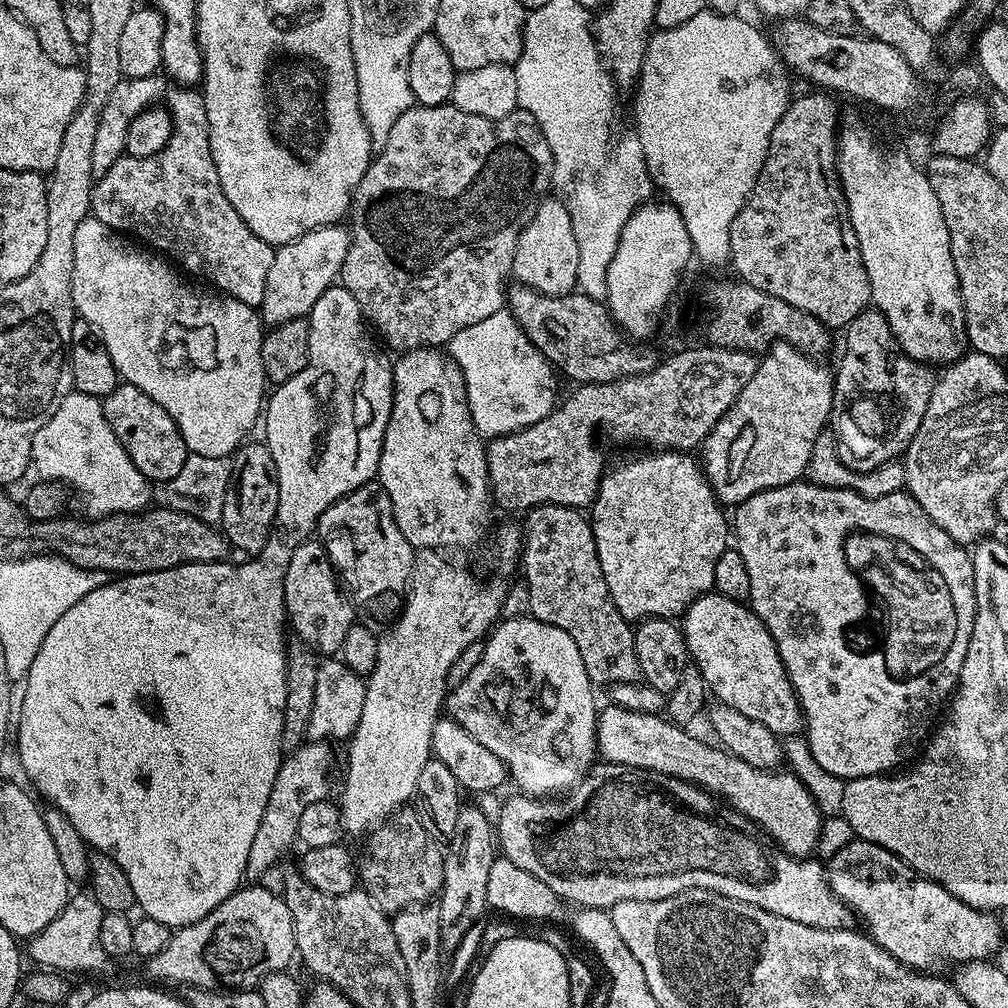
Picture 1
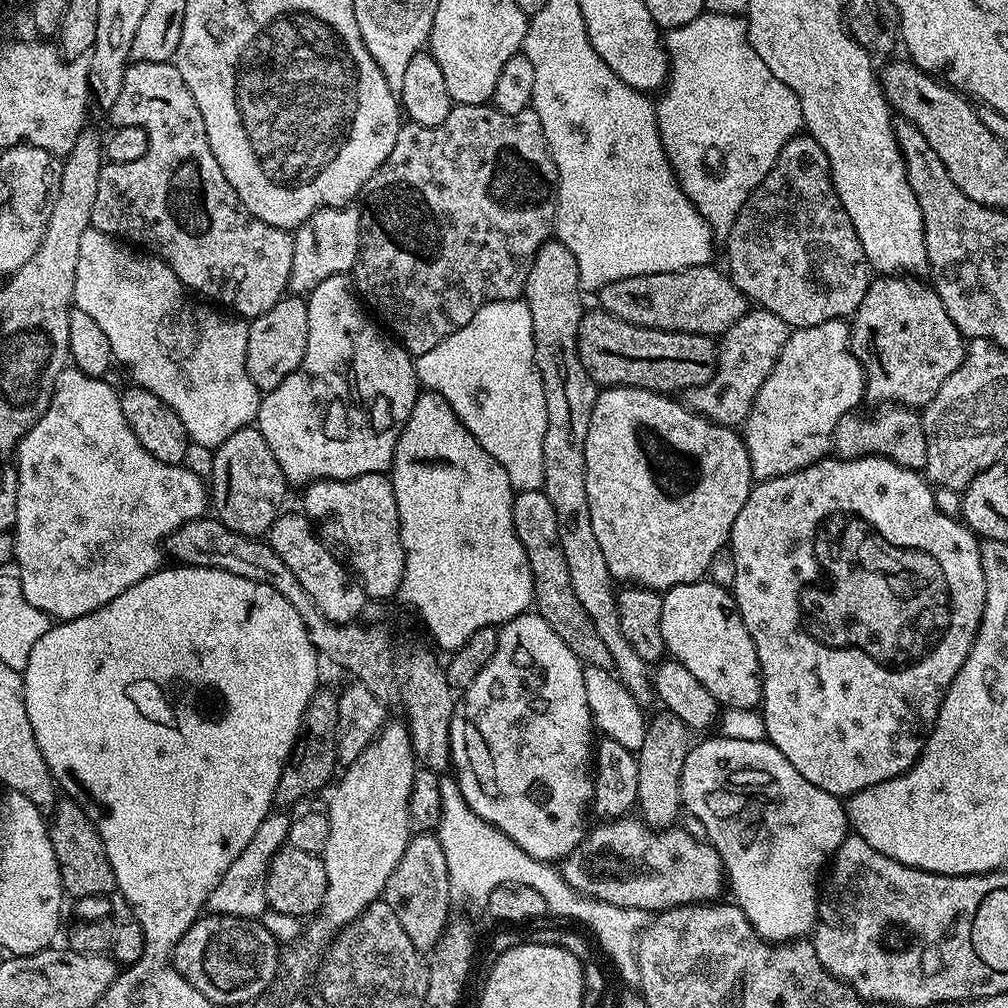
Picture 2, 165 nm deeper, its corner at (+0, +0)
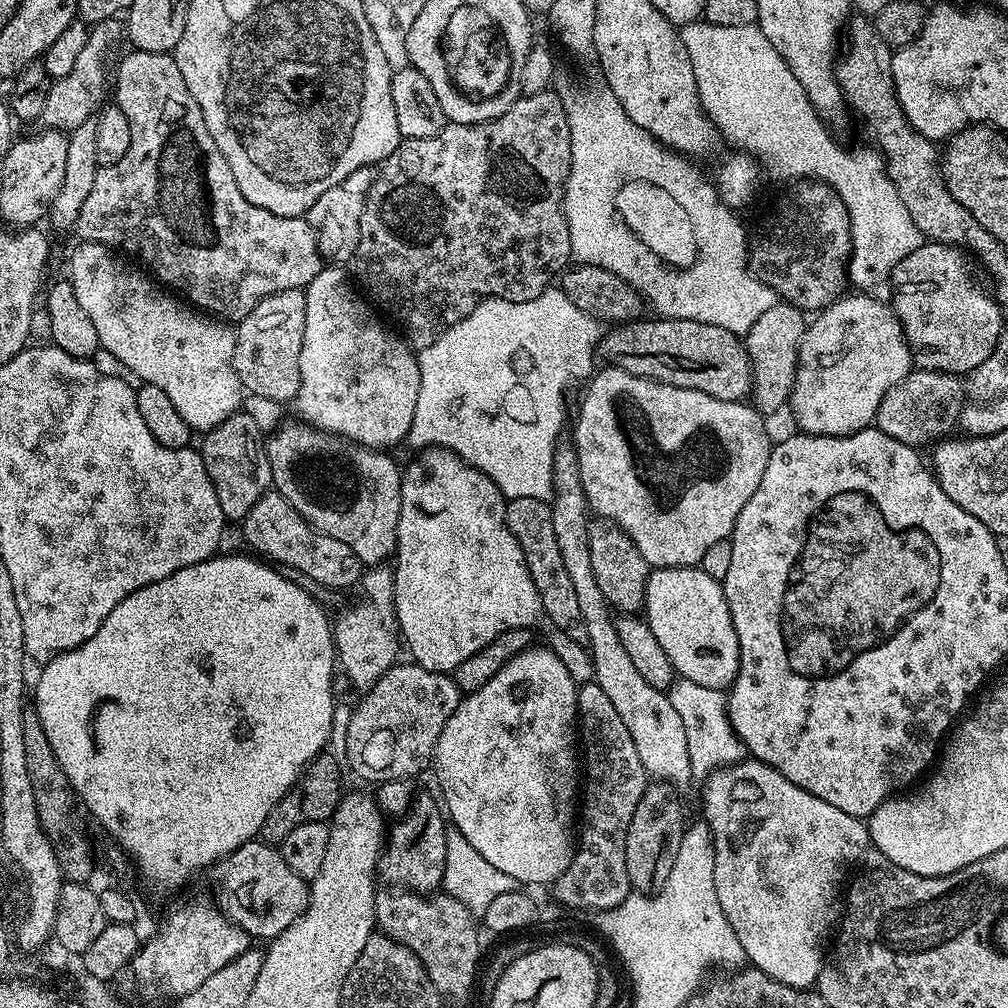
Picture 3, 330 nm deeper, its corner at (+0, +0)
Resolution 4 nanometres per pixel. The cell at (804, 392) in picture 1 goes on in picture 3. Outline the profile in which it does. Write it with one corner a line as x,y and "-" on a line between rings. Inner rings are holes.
845,294
839,300
821,308
804,329
798,350
796,377
790,397
792,416
801,433
809,436
849,436
869,427
875,421
878,406
886,398
890,386
898,386
902,378
913,371
912,352
904,337
904,327
895,312
872,294

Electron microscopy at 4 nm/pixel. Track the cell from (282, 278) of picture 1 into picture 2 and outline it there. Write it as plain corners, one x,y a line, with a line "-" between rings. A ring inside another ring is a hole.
355,203
341,204
338,208
319,208
306,222
295,229
294,262
290,262
290,278
288,292
292,294
307,294
318,286
318,282
326,282
326,278
343,276
351,273
356,266
358,250
360,249
360,209

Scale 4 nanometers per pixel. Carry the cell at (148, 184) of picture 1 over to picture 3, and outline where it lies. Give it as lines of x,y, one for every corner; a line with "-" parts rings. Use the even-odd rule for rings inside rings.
135,50
129,51
129,53
129,56
116,68
116,96
114,96
114,103
120,107
122,114
126,114
126,118
130,122
130,146
126,150
125,157
121,158
119,162
101,165
97,177
94,178
93,189
90,190
90,198
86,198
86,203
82,206
82,214
78,214
78,222
74,229
75,235
80,235
79,239
81,241
104,244
114,250
122,251
127,255
132,254
136,256
137,258
134,258
141,265
146,264
151,268
149,271
159,283
162,283
165,287
172,290
181,288
185,296
183,296
183,299
187,301
189,305
195,306
197,309
203,310
205,313
211,314
213,317
219,318
224,322
239,322
244,320
246,314
250,314
250,310
254,310
254,306
258,306
258,302
262,302
262,298
266,298
270,294
278,294
282,290
294,290
295,288
301,290
307,289
308,283
318,275
322,267
320,251
316,245
316,231
308,224
307,219
305,219
304,216
279,216
278,214
270,214
270,210
262,210
262,206
254,206
254,202
247,200
242,194
242,190
238,190
238,182
234,182
234,170
230,170
230,162
226,162
226,158
222,158
222,150
218,150
218,142
214,142
214,138
210,138
210,130
206,130
206,122
202,118
202,110
198,110
198,102
194,102
194,98
186,86
186,78
182,78
182,70
178,70
178,62
176,61
175,55
167,52
138,52

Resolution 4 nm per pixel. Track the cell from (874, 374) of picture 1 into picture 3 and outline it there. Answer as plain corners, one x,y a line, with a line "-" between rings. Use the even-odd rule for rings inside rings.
921,242
894,266
890,307
904,327
904,337
917,369
971,374
990,358
1006,330
1006,318
995,295
987,296
976,285
967,258
959,247
951,244

